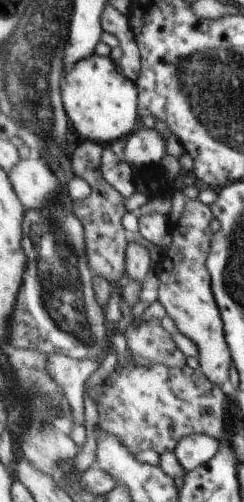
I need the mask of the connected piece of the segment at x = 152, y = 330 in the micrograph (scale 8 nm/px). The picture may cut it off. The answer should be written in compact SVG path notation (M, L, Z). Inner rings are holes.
M152 319L138 328L131 325L124 336L128 357L133 358L138 365L164 364L175 368L186 365L187 356L179 350L171 334L161 326L160 320Z

